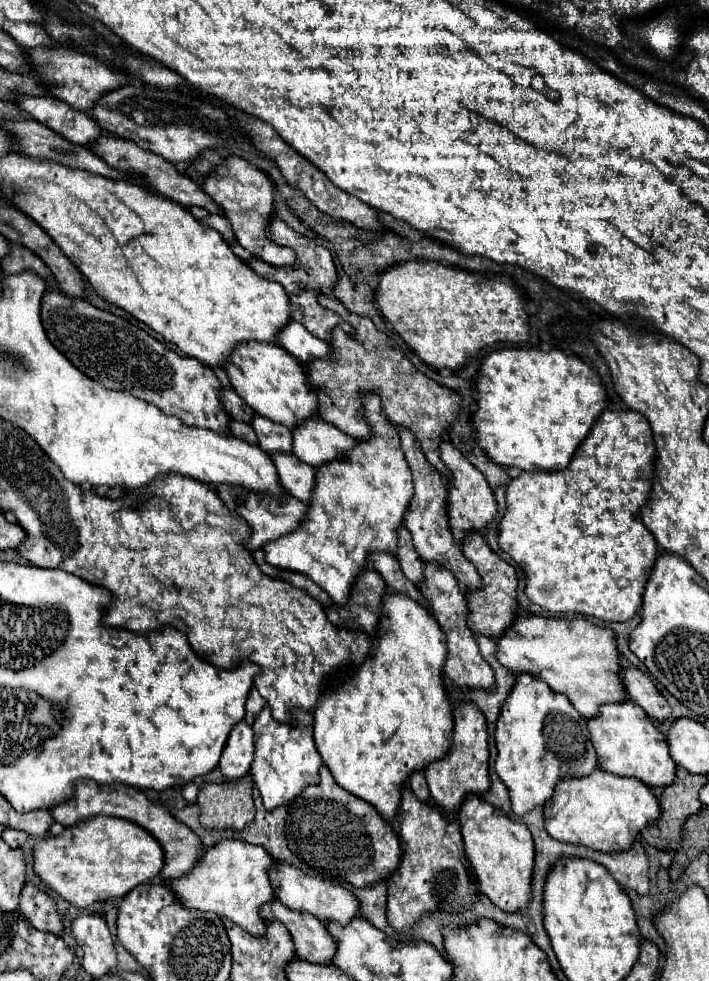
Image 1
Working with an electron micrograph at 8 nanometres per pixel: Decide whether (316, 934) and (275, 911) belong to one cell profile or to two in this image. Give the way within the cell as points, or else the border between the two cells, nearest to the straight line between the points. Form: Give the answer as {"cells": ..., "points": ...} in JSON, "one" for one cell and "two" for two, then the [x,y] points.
{"cells":"one","points":[[315,936]]}

